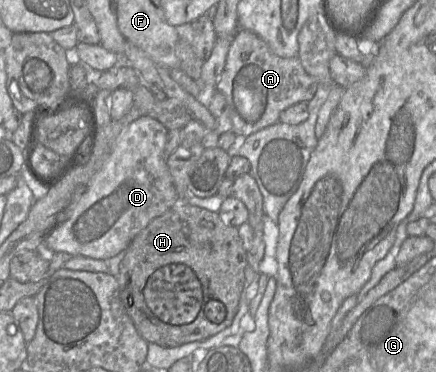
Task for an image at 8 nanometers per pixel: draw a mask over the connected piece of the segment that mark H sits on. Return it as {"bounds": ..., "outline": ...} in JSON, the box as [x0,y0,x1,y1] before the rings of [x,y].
{"bounds":[117,202,248,348],"outline":[[[179,202],[132,240],[117,280],[125,311],[147,343],[175,348],[204,341],[231,325],[248,266],[238,228],[212,212]]]}

